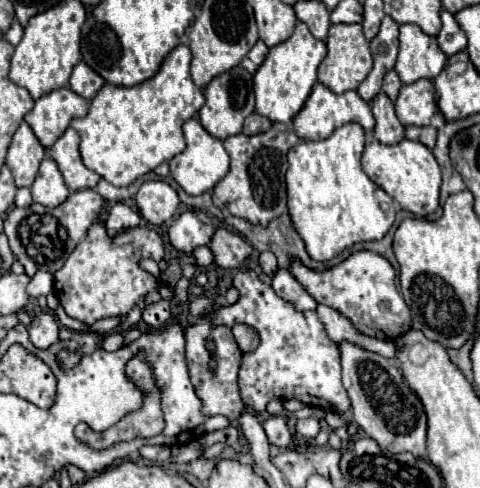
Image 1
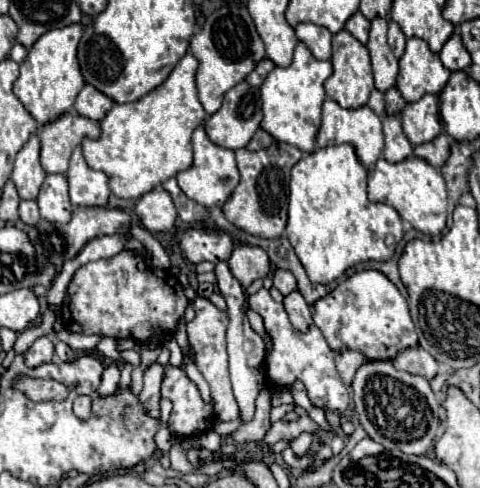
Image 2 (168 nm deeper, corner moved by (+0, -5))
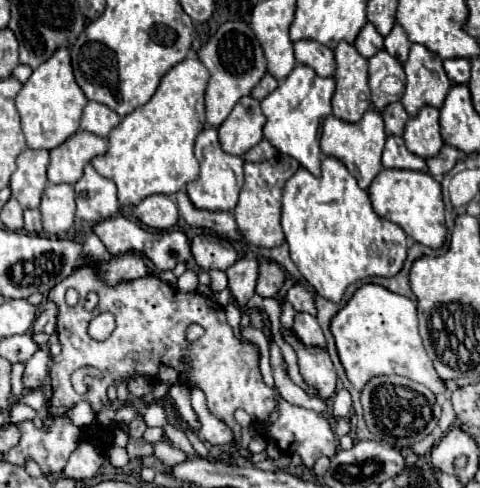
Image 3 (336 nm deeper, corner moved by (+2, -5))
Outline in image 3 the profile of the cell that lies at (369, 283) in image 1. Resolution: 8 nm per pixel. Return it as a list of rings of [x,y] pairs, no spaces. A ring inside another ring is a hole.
[[[368,283],[356,289],[350,301],[332,317],[330,331],[336,341],[340,363],[350,383],[360,391],[374,375],[402,375],[426,385],[432,393],[442,393],[444,385],[432,367],[422,339],[418,335],[416,303],[396,295],[382,285]]]

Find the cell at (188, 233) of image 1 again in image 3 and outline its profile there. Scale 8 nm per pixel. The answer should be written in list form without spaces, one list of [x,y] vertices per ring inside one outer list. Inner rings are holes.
[[[196,235],[190,245],[196,263],[204,271],[208,269],[224,271],[238,259],[238,253],[232,247],[232,243],[218,235]]]

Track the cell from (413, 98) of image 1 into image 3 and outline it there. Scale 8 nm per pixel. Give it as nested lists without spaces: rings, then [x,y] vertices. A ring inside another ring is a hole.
[[[424,105],[414,117],[408,119],[404,127],[404,141],[410,153],[418,157],[434,157],[438,155],[440,147],[444,145],[442,135],[440,135],[440,125],[438,125],[438,109]]]

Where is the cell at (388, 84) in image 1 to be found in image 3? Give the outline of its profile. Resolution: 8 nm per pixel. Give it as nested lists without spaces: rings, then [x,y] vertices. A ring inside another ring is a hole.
[[[400,101],[386,105],[384,111],[382,111],[382,119],[384,119],[384,123],[386,123],[386,133],[388,133],[388,135],[402,135],[408,117],[410,117],[410,115],[406,113],[406,109],[402,107]]]

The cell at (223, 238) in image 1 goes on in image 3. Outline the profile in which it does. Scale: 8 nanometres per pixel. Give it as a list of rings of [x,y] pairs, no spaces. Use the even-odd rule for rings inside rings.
[[[260,259],[260,261],[258,261],[256,293],[258,293],[260,297],[274,297],[282,283],[284,283],[284,273],[282,273],[282,269],[280,269],[276,263],[268,261],[268,259]]]

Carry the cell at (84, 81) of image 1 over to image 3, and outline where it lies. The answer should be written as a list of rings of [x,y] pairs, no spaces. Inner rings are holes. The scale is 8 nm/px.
[[[88,101],[82,113],[82,121],[80,127],[84,131],[96,133],[100,137],[108,137],[110,129],[116,127],[120,123],[120,117],[116,111],[108,109],[106,105],[100,105],[98,101]]]

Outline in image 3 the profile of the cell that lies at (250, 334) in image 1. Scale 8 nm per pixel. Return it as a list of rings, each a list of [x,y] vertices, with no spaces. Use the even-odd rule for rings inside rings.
[[[238,259],[236,265],[230,265],[224,273],[228,275],[228,291],[232,293],[236,305],[244,307],[248,299],[254,295],[258,277],[256,259]]]

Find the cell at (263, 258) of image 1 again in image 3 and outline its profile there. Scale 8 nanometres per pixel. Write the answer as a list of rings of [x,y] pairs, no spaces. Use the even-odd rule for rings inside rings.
[[[296,283],[296,285],[292,285],[290,289],[288,289],[288,295],[286,295],[286,299],[288,299],[288,303],[296,309],[296,311],[308,311],[308,313],[316,313],[316,309],[314,309],[314,297],[310,295],[310,291],[304,287],[304,285],[300,285],[300,283]]]

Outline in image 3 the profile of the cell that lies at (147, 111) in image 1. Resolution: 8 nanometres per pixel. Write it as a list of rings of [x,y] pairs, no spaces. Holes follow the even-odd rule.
[[[184,59],[160,81],[152,99],[124,115],[108,135],[108,151],[92,159],[92,167],[118,187],[122,205],[138,205],[154,193],[172,195],[198,177],[198,161],[192,153],[196,135],[204,129],[204,89],[208,69],[200,59]]]

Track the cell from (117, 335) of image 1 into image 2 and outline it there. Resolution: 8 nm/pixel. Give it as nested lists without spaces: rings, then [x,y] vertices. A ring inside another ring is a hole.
[[[108,365],[106,369],[104,369],[104,373],[102,373],[102,383],[100,383],[100,387],[98,387],[98,395],[100,397],[108,397],[108,395],[112,395],[114,391],[116,391],[116,387],[118,387],[118,381],[120,381],[120,369],[118,369],[118,365]]]

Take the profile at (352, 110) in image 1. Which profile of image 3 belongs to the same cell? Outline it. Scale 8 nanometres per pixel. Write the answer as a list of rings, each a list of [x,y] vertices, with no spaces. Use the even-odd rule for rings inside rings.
[[[368,109],[358,123],[348,123],[348,121],[342,121],[342,119],[334,117],[334,115],[328,115],[324,119],[324,127],[322,127],[320,149],[322,149],[324,155],[332,155],[332,157],[340,159],[346,165],[346,169],[356,177],[358,185],[362,189],[368,189],[368,185],[372,183],[372,179],[382,169],[380,157],[382,157],[384,141],[386,141],[384,121],[382,121],[380,113]]]

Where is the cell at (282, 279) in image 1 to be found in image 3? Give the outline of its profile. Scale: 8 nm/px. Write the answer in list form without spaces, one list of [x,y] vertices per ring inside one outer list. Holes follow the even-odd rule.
[[[296,313],[292,329],[306,345],[326,345],[322,329],[320,329],[316,317],[312,317],[310,313]]]

